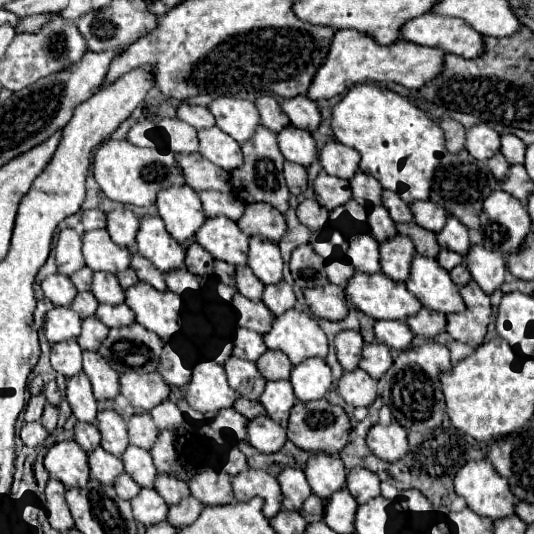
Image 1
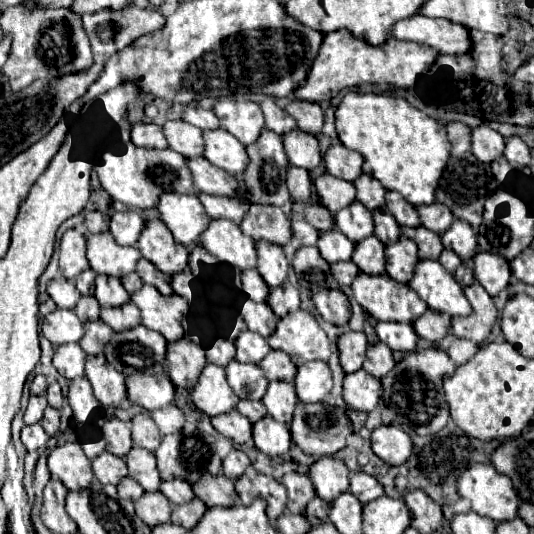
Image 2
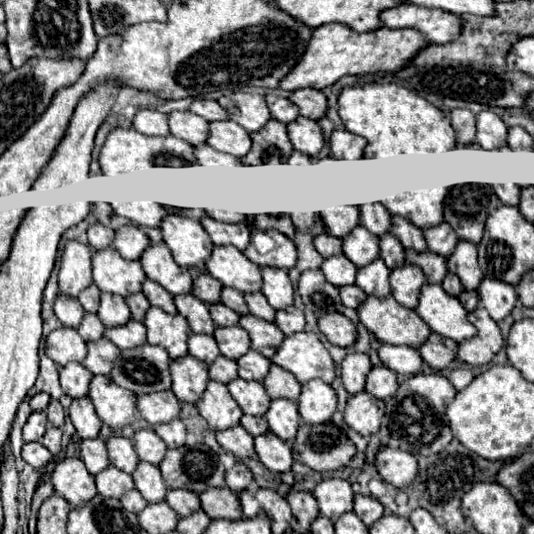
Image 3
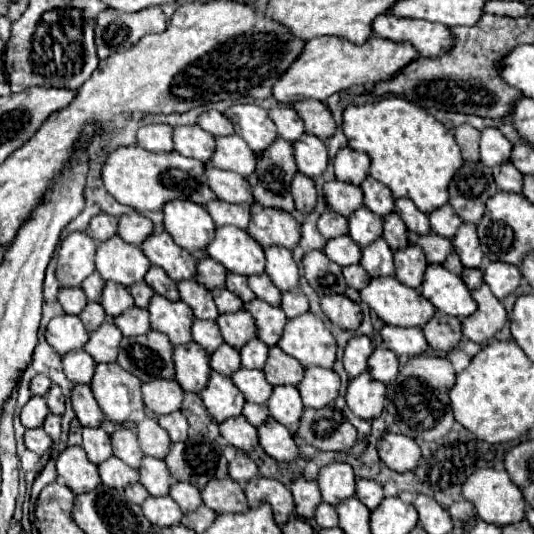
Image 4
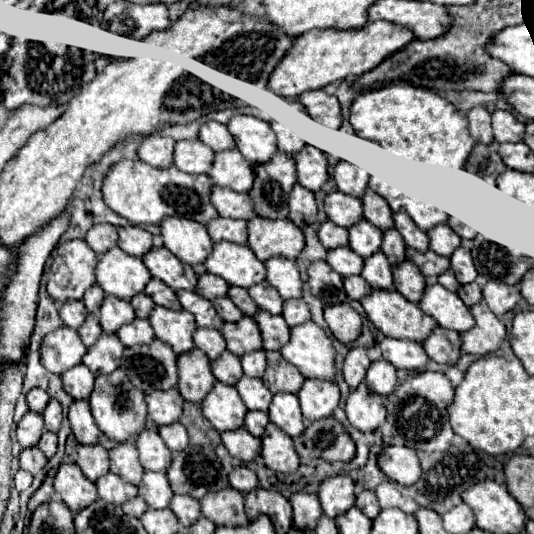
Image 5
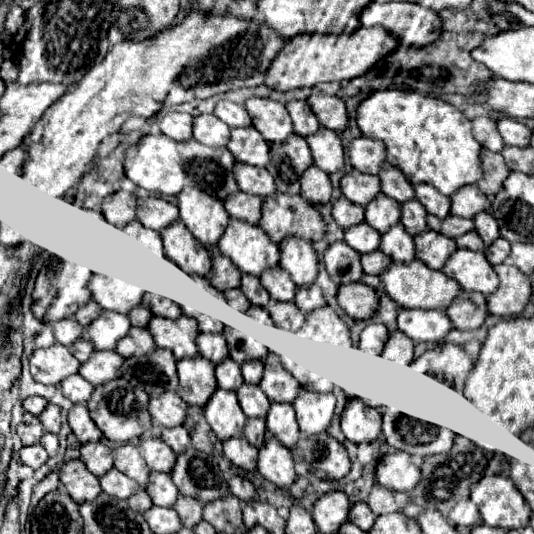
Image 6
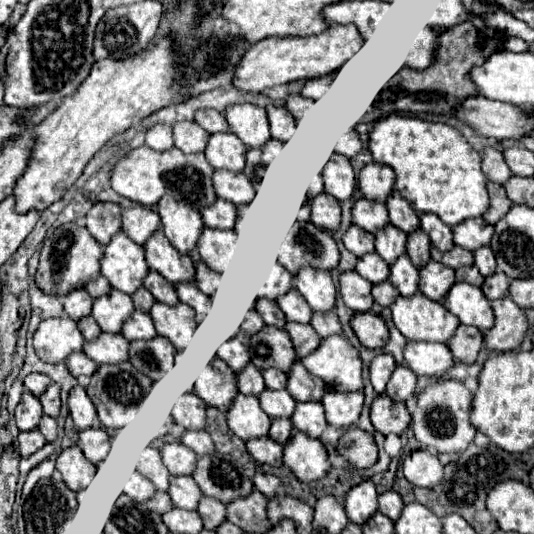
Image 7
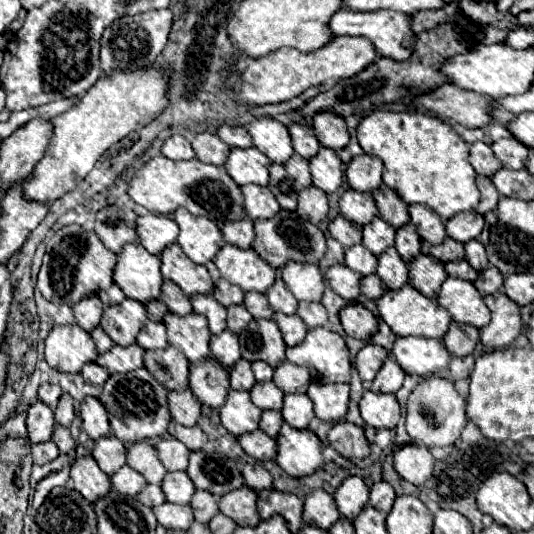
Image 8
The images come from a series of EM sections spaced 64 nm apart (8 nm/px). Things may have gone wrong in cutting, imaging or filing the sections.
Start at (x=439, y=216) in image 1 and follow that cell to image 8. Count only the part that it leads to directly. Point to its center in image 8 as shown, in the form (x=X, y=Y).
(x=466, y=226)

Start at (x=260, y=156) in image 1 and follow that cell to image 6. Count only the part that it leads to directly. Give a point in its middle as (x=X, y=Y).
(x=289, y=160)

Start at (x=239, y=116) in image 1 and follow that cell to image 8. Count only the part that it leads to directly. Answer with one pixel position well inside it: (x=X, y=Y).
(x=272, y=138)

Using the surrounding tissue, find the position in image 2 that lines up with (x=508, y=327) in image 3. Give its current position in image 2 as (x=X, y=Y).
(x=507, y=303)

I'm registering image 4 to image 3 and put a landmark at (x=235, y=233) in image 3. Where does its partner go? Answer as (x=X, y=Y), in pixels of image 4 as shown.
(x=234, y=209)

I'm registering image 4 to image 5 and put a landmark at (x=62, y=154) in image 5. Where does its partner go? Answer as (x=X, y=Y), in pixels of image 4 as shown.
(x=66, y=144)

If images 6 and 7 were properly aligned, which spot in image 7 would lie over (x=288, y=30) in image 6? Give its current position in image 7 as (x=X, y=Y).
(x=265, y=30)

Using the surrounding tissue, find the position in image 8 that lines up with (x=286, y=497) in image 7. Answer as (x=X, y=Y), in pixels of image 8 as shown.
(x=273, y=488)

